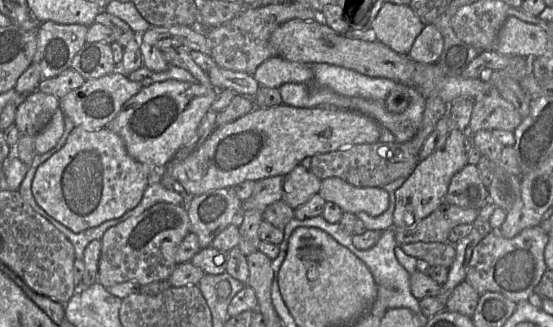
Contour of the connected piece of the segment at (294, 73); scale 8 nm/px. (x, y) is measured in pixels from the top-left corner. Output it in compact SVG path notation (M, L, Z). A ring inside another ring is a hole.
M272 56L260 64L252 75L260 86L279 88L285 83L310 84L313 74L309 64L289 61L281 56Z

